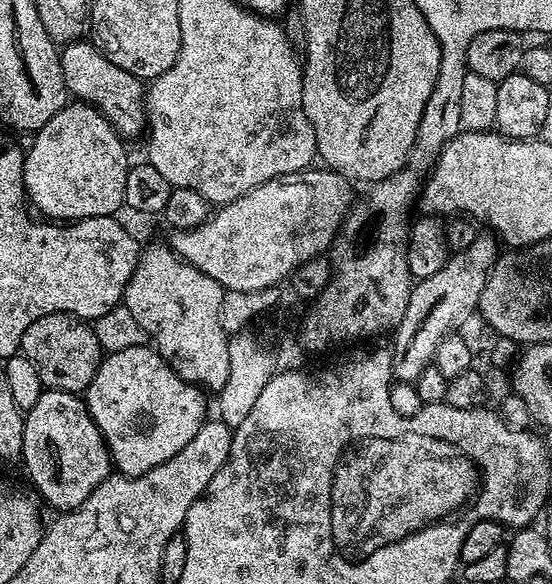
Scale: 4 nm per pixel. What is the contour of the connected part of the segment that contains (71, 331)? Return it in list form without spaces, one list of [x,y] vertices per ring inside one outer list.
[[[54,312],[45,314],[45,318],[37,318],[21,338],[21,352],[37,366],[44,389],[76,394],[86,393],[89,382],[93,382],[93,374],[97,374],[99,361],[105,355],[97,342],[94,327],[70,312]]]

